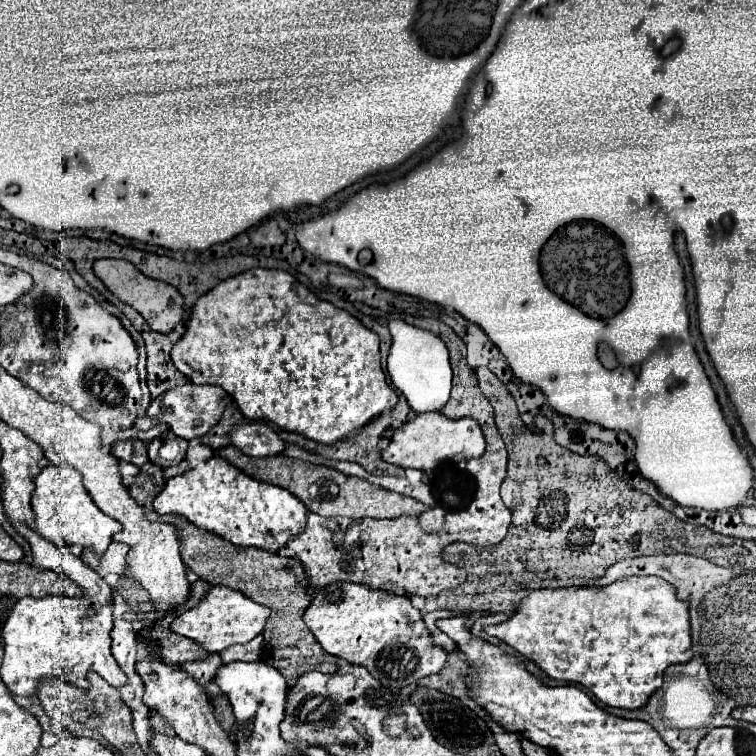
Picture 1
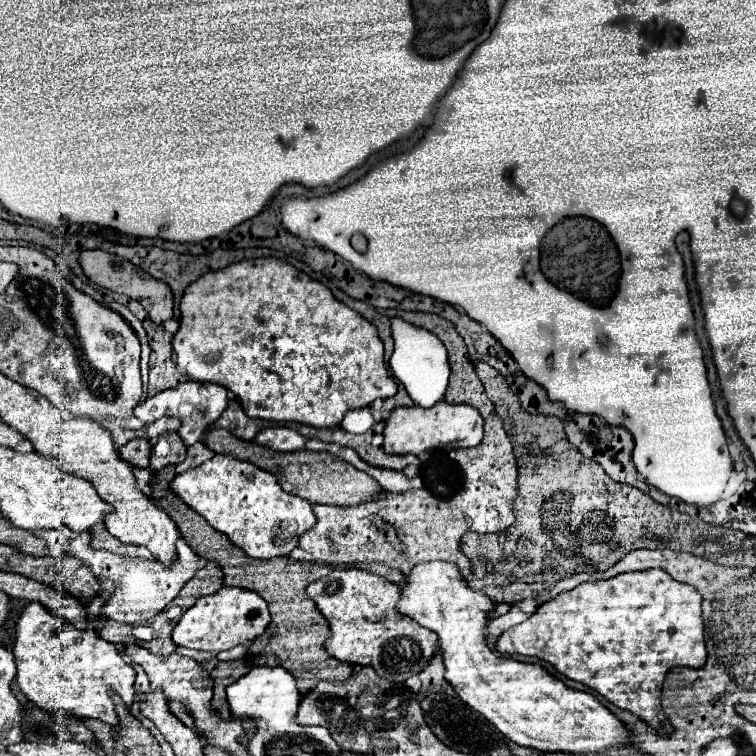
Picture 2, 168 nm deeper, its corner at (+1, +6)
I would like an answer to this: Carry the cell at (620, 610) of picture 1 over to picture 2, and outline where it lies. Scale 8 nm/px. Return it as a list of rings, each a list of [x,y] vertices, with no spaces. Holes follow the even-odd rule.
[[[664,570],[584,582],[540,604],[528,620],[502,632],[496,650],[548,660],[566,678],[586,684],[664,734],[668,726],[660,728],[664,722],[660,690],[666,672],[672,666],[698,668],[706,660],[700,602],[702,596],[694,586],[676,582]]]

